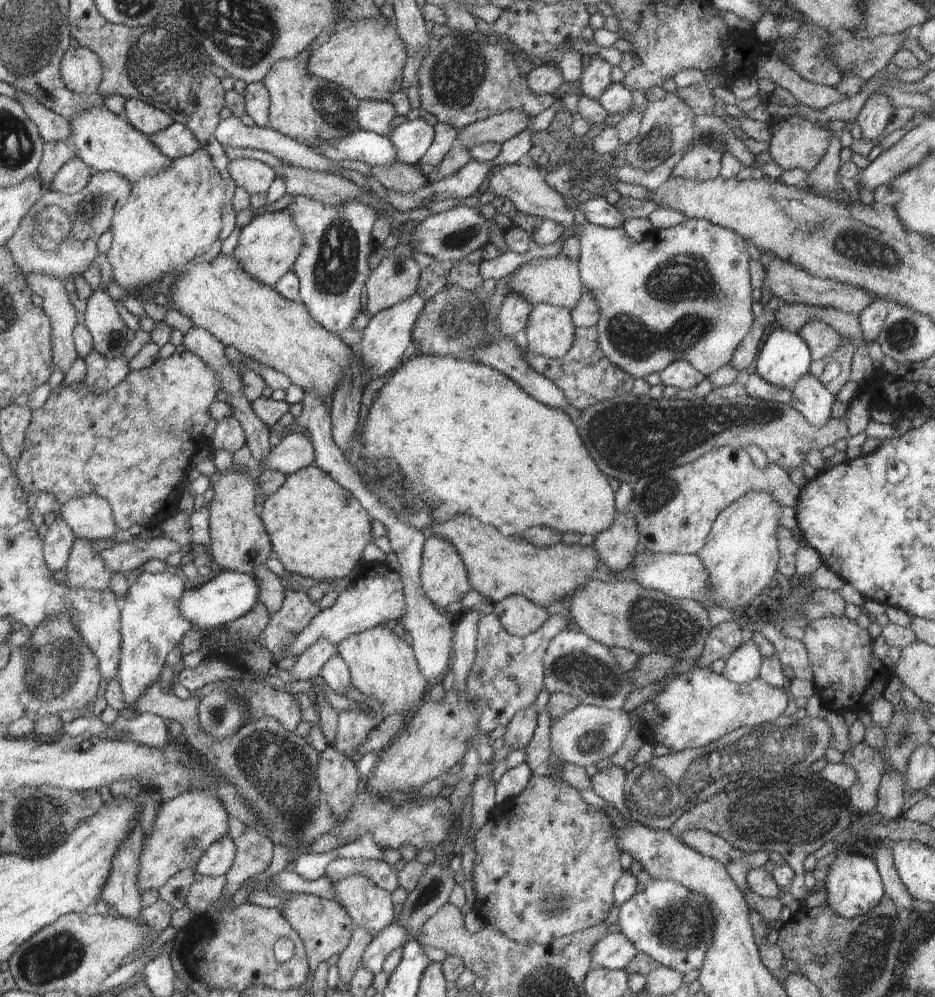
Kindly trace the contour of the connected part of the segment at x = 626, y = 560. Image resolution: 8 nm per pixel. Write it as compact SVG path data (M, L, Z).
M617 510L610 527L596 536L593 547L611 572L626 569L640 547L635 514L631 510L625 513Z

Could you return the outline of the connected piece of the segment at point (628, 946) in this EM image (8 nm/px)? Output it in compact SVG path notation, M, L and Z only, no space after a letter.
M614 927L594 946L591 960L596 967L625 970L638 954L635 944Z

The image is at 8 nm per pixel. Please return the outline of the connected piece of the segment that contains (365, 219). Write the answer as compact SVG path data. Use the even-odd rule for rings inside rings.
M303 195L292 198L285 209L290 211L294 228L302 232L302 246L292 268L299 280L300 302L320 326L340 335L351 328L361 312L362 288L373 272L368 259L378 248L371 236L378 216L360 200L336 206Z

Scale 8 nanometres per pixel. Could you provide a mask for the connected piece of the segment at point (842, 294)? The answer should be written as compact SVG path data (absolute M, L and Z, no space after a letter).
M772 258L768 268L764 270L764 286L767 287L772 296L778 297L782 303L786 304L806 304L814 307L833 307L841 312L851 313L856 316L860 314L868 304L872 304L874 300L878 300L874 294L868 294L862 288L855 288L850 284L840 284L827 279L820 279L811 276L809 273L790 265L784 260Z

